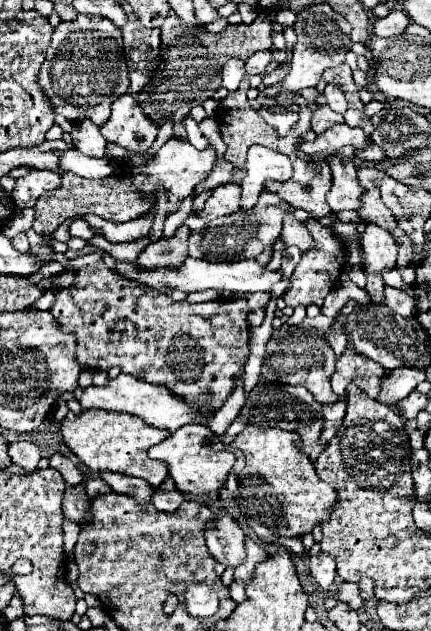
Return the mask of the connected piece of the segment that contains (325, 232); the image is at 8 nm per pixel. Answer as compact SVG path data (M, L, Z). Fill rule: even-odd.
M307 220L305 226L307 226L307 230L313 236L315 246L311 250L302 253L301 260L290 277L291 288L284 294L284 301L287 306L293 308L301 304L305 306L314 304L321 307L327 293L337 284L335 279L331 279L331 274L339 274L341 270L347 268L347 258L345 258L345 250L343 250L341 238L337 238L329 228L321 226L317 220ZM323 290L327 291L323 292Z

